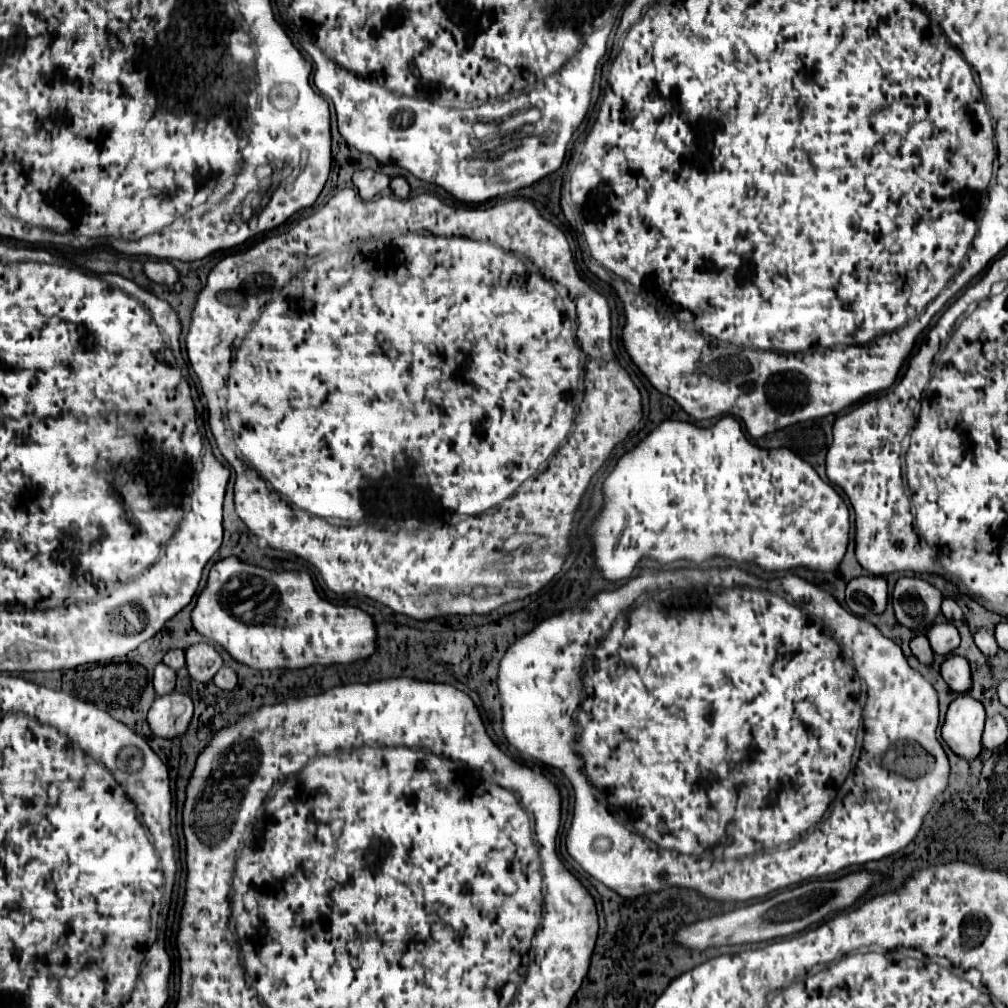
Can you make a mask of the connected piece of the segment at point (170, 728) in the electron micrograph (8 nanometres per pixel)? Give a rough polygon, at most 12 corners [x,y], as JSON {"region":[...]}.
{"region":[[173,690],[155,698],[147,722],[155,736],[185,734],[191,698]]}

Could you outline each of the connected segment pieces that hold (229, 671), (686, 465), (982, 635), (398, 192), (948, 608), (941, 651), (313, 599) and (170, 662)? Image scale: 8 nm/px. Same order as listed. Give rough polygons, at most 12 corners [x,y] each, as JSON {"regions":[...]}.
{"regions":[[[227,664],[215,674],[213,682],[219,688],[235,686],[235,672]],[[731,416],[619,458],[589,534],[641,556],[833,572],[849,510]],[[973,630],[973,640],[985,656],[997,654],[999,646],[989,630]],[[395,176],[391,190],[397,198],[407,198],[409,184],[405,178]],[[943,598],[941,612],[947,620],[961,620],[959,604]],[[951,622],[927,630],[935,654],[949,656],[959,646],[959,632]],[[213,564],[191,618],[255,670],[345,664],[375,624],[307,572]],[[179,648],[169,650],[163,662],[173,670],[185,664],[185,654]]]}

